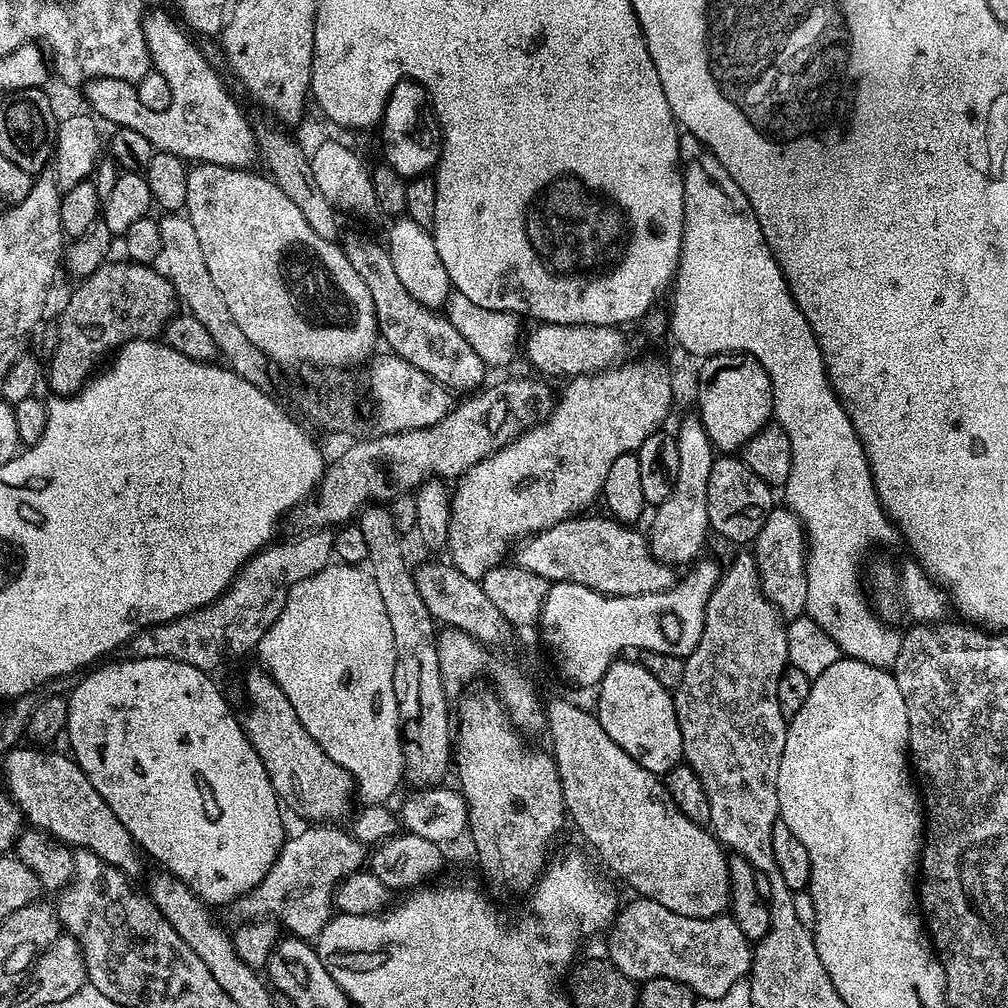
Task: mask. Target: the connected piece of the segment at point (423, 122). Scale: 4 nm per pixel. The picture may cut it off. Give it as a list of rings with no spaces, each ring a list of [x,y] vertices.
[[[397,80],[384,107],[384,116],[378,125],[383,144],[383,163],[389,164],[398,175],[410,181],[415,176],[429,175],[440,160],[440,126],[432,110],[428,91],[417,80]]]

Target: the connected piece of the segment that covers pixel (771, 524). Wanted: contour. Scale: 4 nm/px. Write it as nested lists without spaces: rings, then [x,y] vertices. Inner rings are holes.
[[[787,506],[773,507],[771,514],[762,522],[754,541],[756,569],[760,575],[760,589],[784,617],[792,621],[806,612],[806,566],[808,565],[808,541],[802,522]]]

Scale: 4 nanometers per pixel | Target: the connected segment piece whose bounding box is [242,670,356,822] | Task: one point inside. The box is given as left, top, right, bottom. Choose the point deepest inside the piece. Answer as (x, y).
(303, 776)

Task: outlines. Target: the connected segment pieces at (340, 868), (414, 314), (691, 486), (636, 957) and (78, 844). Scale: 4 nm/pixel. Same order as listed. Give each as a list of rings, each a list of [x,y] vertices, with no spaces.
[[[340,826],[305,828],[308,828],[305,832],[285,839],[266,878],[262,878],[254,890],[239,896],[234,901],[234,909],[241,921],[274,920],[277,925],[288,927],[293,937],[311,941],[319,937],[334,915],[336,887],[365,867],[366,845]]]
[[[344,232],[342,247],[350,266],[354,266],[358,274],[362,274],[366,287],[370,290],[370,298],[374,298],[376,331],[379,339],[388,343],[389,353],[410,362],[410,366],[418,366],[422,374],[430,374],[434,382],[438,382],[453,394],[471,393],[485,383],[486,367],[482,358],[478,358],[469,342],[451,325],[447,315],[422,306],[422,302],[418,302],[418,299],[402,286],[401,279],[394,270],[391,254],[381,241],[379,244],[360,232]]]
[[[692,414],[674,428],[678,446],[678,478],[666,502],[655,505],[650,531],[652,555],[673,566],[688,566],[701,555],[710,537],[706,510],[706,485],[710,482],[710,466],[714,459],[712,440],[706,434],[699,415]]]
[[[632,898],[625,908],[623,905],[619,909],[607,936],[607,959],[612,961],[615,968],[622,970],[626,978],[637,982],[650,978],[674,978],[674,982],[690,986],[690,990],[695,992],[697,997],[705,1000],[722,998],[722,994],[726,994],[730,986],[749,975],[752,966],[753,945],[746,938],[746,934],[738,930],[738,926],[728,914],[714,918],[686,918],[686,914],[674,914],[674,910],[666,910],[666,906],[658,906],[658,902],[653,900]]]
[[[23,746],[9,748],[2,756],[5,784],[3,787],[11,796],[12,801],[16,803],[21,817],[27,823],[29,820],[32,823],[29,825],[33,829],[46,832],[49,836],[53,836],[56,840],[71,846],[73,849],[87,849],[89,852],[98,854],[98,858],[102,858],[110,866],[119,868],[129,877],[136,878],[140,872],[141,856],[136,839],[128,833],[126,826],[122,826],[122,822],[118,822],[114,810],[110,810],[110,806],[106,806],[102,794],[98,794],[98,790],[94,790],[90,778],[86,778],[86,774],[76,765],[76,761],[72,759],[71,755],[65,753],[63,756],[60,752],[48,752],[52,750],[41,750],[36,746],[28,747],[32,748],[23,748]]]

